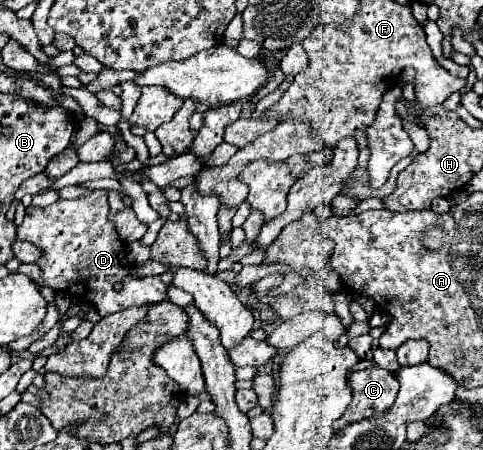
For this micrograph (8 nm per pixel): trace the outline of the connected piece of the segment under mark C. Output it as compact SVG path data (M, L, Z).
M379 366L353 372L349 376L349 384L353 388L353 400L341 420L335 422L335 430L341 430L353 420L363 420L365 416L385 412L395 402L399 390L397 378Z

